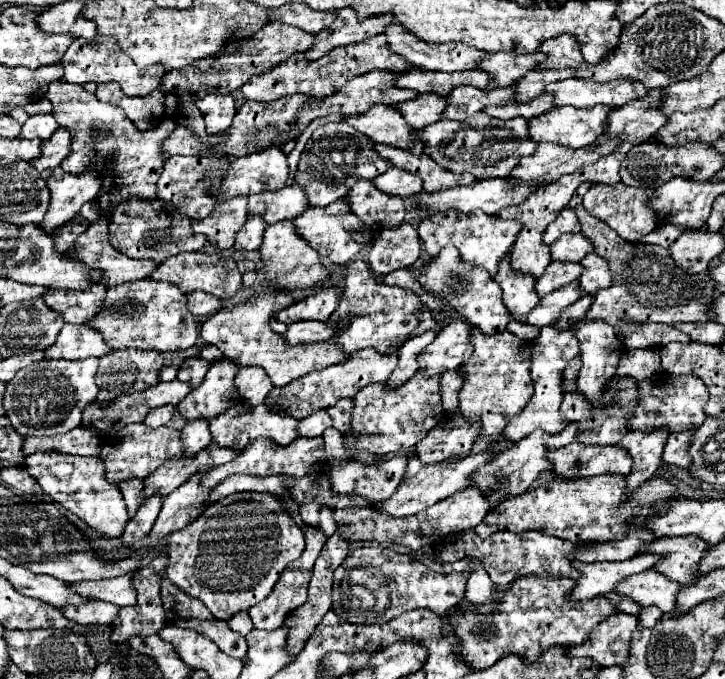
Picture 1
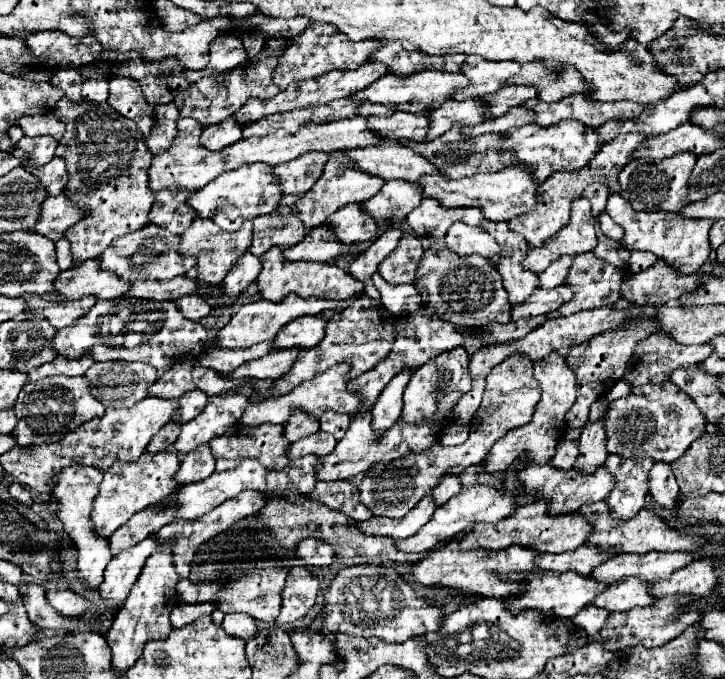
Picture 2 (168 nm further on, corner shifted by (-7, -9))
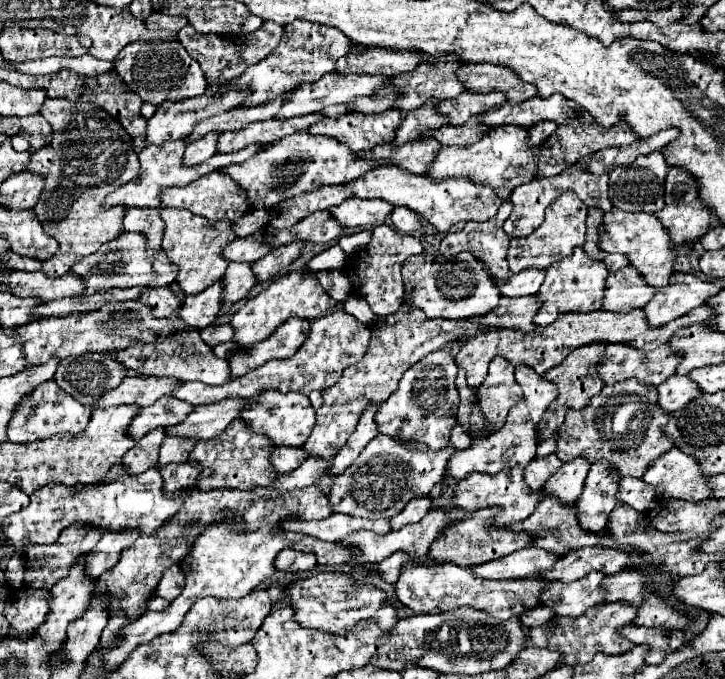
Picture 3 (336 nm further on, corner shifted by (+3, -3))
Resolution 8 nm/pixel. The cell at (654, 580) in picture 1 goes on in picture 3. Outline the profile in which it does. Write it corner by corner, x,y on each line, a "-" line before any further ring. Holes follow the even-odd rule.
593,571
573,583
555,581
553,585
549,585
549,589
545,589
545,605
551,607
557,615
579,617
589,607
605,601
607,591
603,589
603,579
603,573

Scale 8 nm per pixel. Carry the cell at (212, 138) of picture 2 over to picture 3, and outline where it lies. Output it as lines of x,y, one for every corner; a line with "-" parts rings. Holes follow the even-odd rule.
213,131
203,135
199,141
191,141
185,149
185,165
197,165
213,157
213,153
217,153
217,137
219,133

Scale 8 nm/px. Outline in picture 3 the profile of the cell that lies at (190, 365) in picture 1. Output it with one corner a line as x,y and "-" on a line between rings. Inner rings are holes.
161,397
157,399
151,407
145,407
137,413
137,417
133,419
133,425
129,427
129,435
137,439
141,439
145,433
149,433
149,429
155,427
171,427
177,425
181,421
185,421
185,417
193,411
195,407
175,399
175,397

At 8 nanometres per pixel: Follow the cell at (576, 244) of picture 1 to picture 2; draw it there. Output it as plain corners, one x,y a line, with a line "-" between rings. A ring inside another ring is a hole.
567,255
555,259
555,263
551,263
543,273
539,273
539,287
543,289
559,287
565,281
571,263
573,263
573,257
567,257

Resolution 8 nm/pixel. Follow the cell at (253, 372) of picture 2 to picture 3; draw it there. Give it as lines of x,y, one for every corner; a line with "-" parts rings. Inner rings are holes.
197,329
177,331
173,337
167,337
165,341
155,341
149,345
129,345
129,349
107,353
113,359
121,361
125,367
141,373
141,375
155,375
155,377
175,377
179,381
201,381
209,385
223,385
225,381
231,381
231,367
229,361
219,359
213,355
213,349
205,345
199,337

